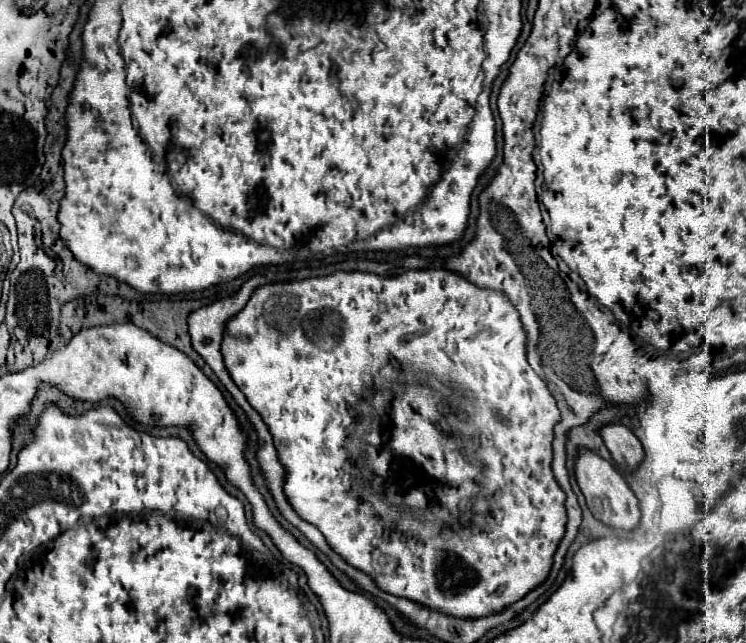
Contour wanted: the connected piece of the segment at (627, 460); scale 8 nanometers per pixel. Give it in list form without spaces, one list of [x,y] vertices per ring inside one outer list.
[[[607,424],[599,430],[607,450],[611,452],[613,460],[623,470],[633,470],[641,462],[643,446],[637,440],[637,436],[623,424]]]

